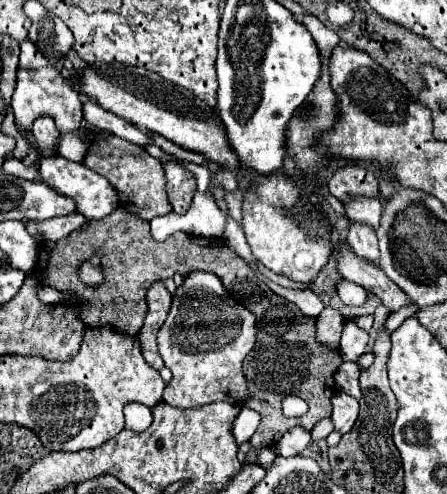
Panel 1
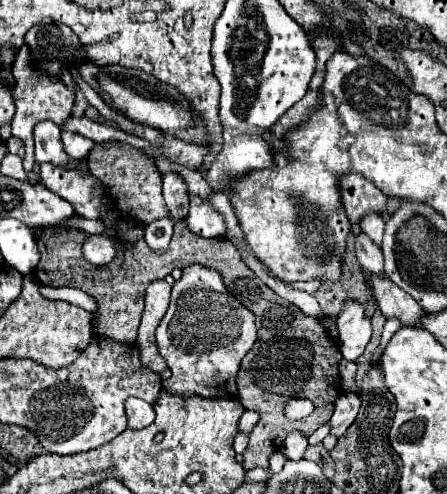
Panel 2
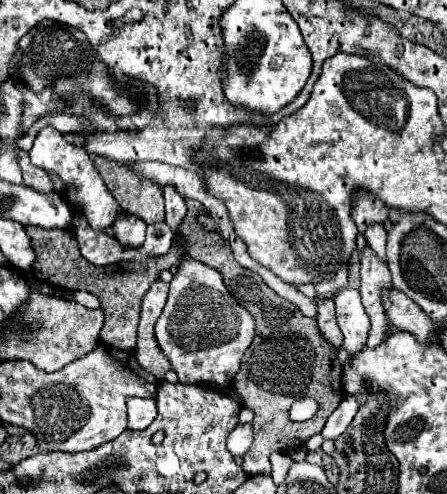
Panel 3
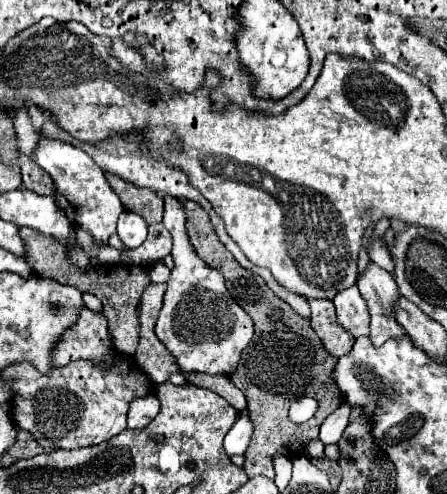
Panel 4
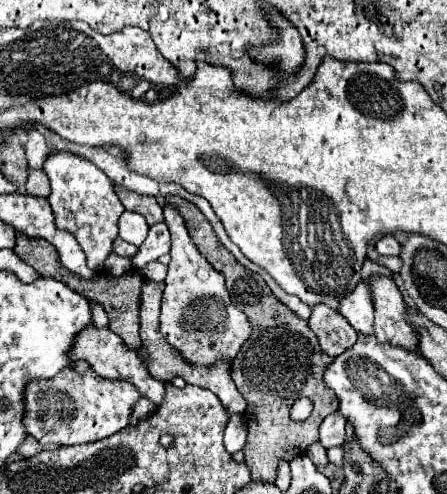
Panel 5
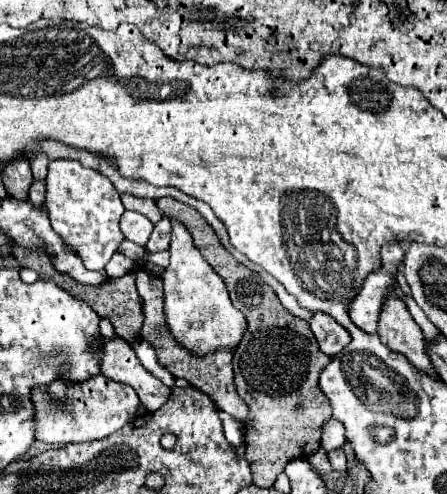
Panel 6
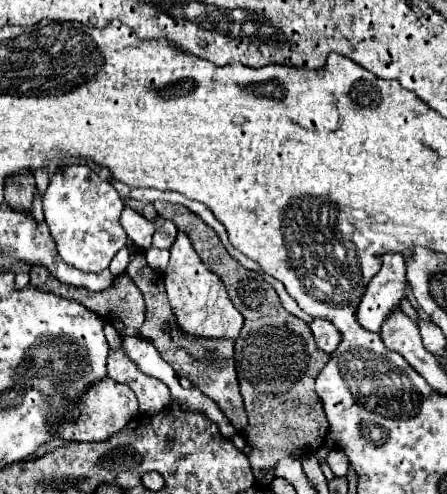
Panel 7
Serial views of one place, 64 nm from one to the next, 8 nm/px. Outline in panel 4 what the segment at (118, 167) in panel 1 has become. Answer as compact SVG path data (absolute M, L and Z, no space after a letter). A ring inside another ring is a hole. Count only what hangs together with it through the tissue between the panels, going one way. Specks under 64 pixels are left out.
M104 172L104 176L128 212L140 214L148 224L162 222L164 204L158 194L148 192L148 188L136 188L134 184L128 184L126 180L120 180L120 176L112 176L110 172Z

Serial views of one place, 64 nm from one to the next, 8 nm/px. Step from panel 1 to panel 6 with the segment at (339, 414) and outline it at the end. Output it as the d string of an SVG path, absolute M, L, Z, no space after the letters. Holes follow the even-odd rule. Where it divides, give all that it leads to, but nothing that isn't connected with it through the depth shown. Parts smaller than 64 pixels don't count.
M328 420L326 424L324 424L324 428L322 428L322 448L326 450L326 452L330 452L330 450L334 450L334 448L342 448L344 446L344 442L346 442L346 438L344 438L344 426L340 426L340 422L338 420Z

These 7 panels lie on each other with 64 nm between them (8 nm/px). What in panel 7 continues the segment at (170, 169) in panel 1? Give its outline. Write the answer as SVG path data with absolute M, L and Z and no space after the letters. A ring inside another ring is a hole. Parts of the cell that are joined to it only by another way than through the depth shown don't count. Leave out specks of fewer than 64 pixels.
M180 230L170 248L170 264L164 272L164 286L172 314L176 316L182 332L214 340L236 340L240 336L240 328L244 324L242 314L230 302L222 280L204 266L204 262L192 248L190 238Z

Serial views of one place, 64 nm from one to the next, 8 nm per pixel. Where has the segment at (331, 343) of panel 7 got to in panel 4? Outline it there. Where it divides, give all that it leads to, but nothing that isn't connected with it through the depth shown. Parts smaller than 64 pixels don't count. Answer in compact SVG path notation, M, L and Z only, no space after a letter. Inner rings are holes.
M310 300L312 308L312 328L324 342L324 346L332 352L332 356L340 358L352 350L352 336L338 324L334 304L330 300Z

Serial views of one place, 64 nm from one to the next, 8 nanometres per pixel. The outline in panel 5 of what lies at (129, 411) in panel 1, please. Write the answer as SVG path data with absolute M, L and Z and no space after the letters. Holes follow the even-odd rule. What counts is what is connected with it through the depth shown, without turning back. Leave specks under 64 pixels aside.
M140 398L140 400L136 402L136 406L132 408L130 424L132 424L132 426L140 424L140 422L146 420L148 416L152 416L152 412L156 412L156 406L152 404L152 400L148 400L148 398Z

